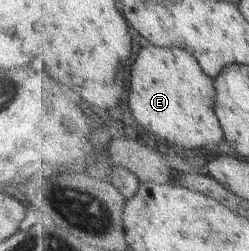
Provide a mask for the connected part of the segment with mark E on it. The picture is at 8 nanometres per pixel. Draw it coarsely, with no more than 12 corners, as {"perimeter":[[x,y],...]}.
{"perimeter":[[144,47],[130,105],[184,149],[224,139],[214,81],[186,49]]}

